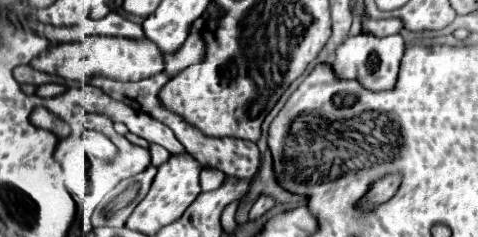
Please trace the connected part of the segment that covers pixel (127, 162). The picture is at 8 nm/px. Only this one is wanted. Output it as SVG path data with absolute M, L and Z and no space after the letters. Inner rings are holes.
M90 115L90 117L84 117L84 127L86 129L94 129L94 131L100 131L100 133L104 133L114 145L116 145L116 149L118 149L118 153L116 153L116 157L112 159L112 161L100 161L100 159L92 159L90 161L90 165L88 165L88 177L90 177L90 191L88 191L88 203L84 203L84 211L86 213L90 213L92 209L94 209L94 205L98 205L100 203L100 199L110 191L110 189L114 189L122 179L128 179L128 177L132 177L132 175L138 175L138 173L142 173L148 165L150 165L150 153L148 153L148 149L142 149L142 147L138 147L138 145L132 145L126 137L122 137L122 135L118 135L116 131L114 131L114 127L112 127L112 123L110 123L110 119L108 117L98 117L98 115Z

